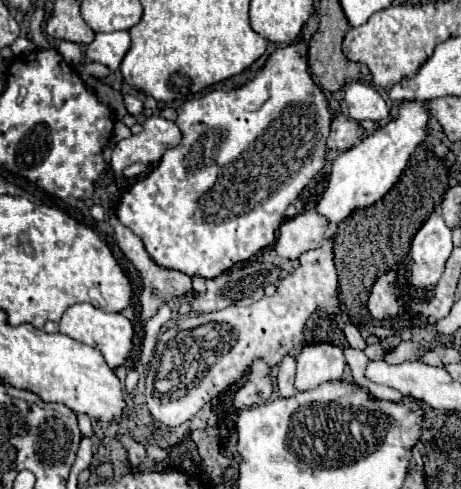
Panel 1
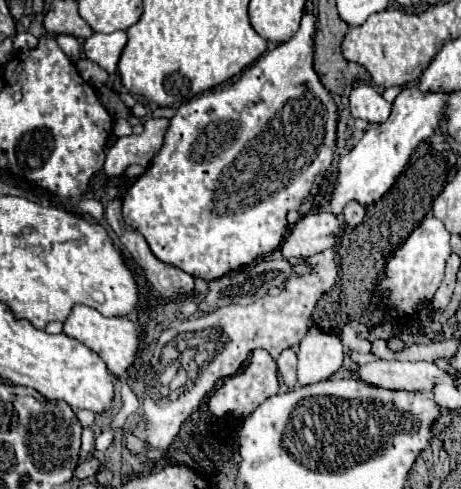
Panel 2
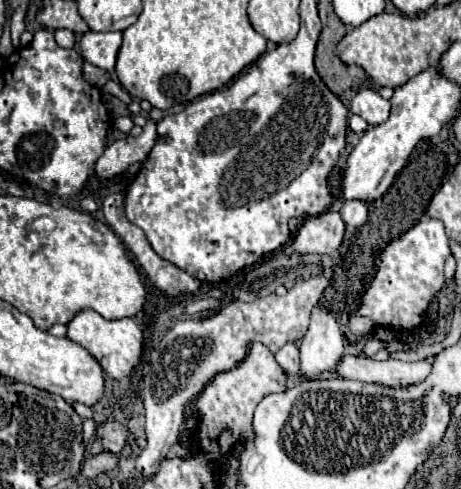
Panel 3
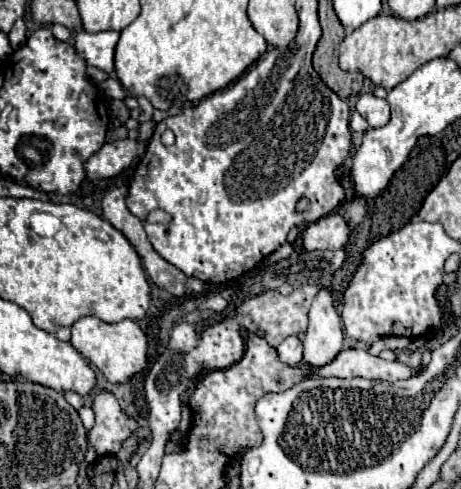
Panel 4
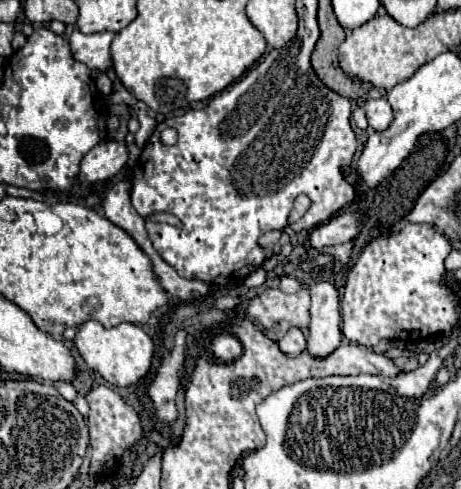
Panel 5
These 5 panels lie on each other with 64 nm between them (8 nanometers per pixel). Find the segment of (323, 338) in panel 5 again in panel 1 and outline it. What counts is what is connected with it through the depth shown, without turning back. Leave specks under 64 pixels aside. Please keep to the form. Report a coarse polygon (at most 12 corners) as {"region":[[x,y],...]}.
{"region":[[304,346],[296,358],[296,390],[336,382],[342,348]]}

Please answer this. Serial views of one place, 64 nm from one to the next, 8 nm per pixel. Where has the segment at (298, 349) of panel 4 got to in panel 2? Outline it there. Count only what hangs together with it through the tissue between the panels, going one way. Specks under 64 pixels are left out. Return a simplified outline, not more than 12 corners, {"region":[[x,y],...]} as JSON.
{"region":[[284,350],[278,358],[282,384],[296,388],[296,354]]}

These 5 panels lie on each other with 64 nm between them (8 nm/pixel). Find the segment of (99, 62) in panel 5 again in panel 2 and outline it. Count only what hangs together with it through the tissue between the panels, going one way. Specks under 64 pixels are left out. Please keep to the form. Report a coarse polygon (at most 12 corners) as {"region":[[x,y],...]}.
{"region":[[126,32],[92,34],[84,42],[88,60],[116,72]]}

